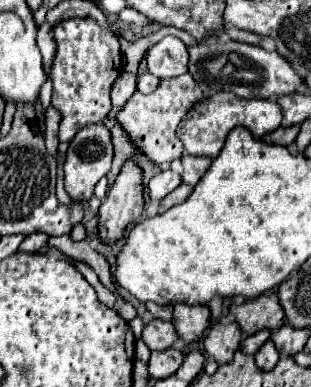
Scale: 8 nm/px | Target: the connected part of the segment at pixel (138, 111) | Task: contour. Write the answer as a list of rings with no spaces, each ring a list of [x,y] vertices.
[[[182,74],[178,78],[168,78],[160,80],[158,88],[152,94],[142,94],[134,92],[134,96],[124,104],[124,108],[118,112],[116,120],[124,128],[128,140],[144,154],[150,158],[152,164],[158,168],[168,166],[172,160],[184,156],[184,146],[176,138],[176,128],[180,120],[186,116],[186,112],[200,102],[202,98],[208,98],[210,94],[204,92],[190,74]]]

